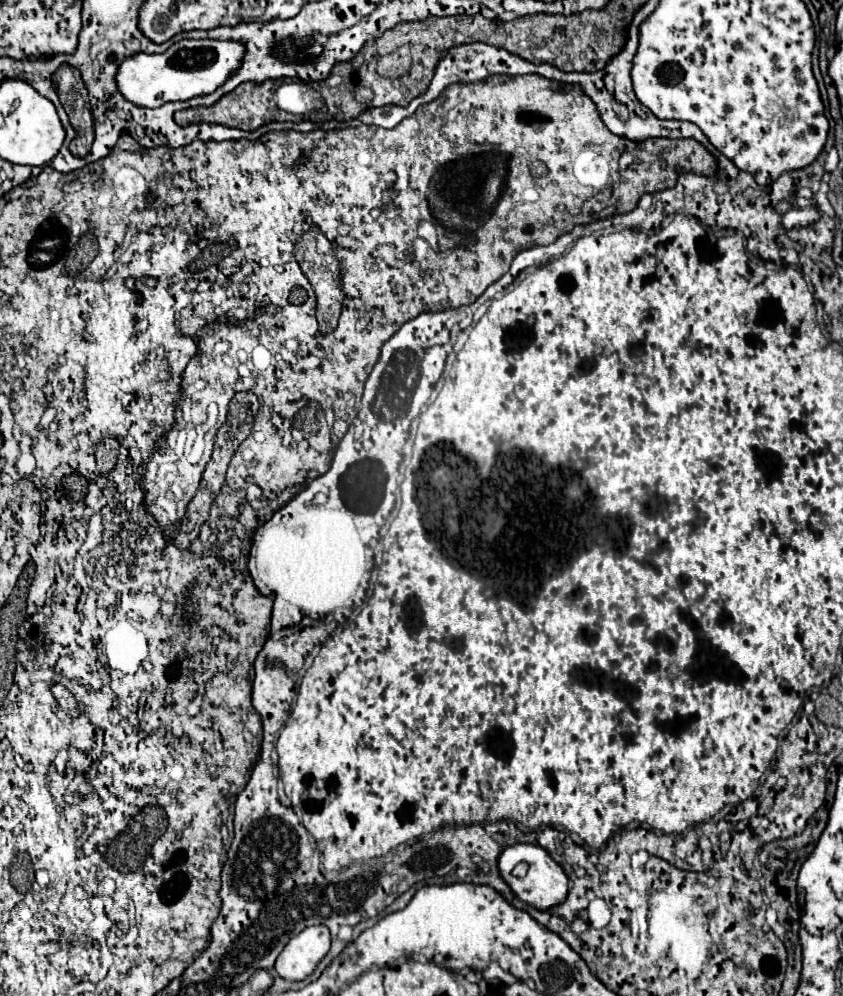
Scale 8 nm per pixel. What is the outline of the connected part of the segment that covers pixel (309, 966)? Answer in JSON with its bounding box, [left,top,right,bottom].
[275,926,329,980]

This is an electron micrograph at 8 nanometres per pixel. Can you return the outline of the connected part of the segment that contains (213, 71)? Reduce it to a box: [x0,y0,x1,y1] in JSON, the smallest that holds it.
[115,40,243,108]

